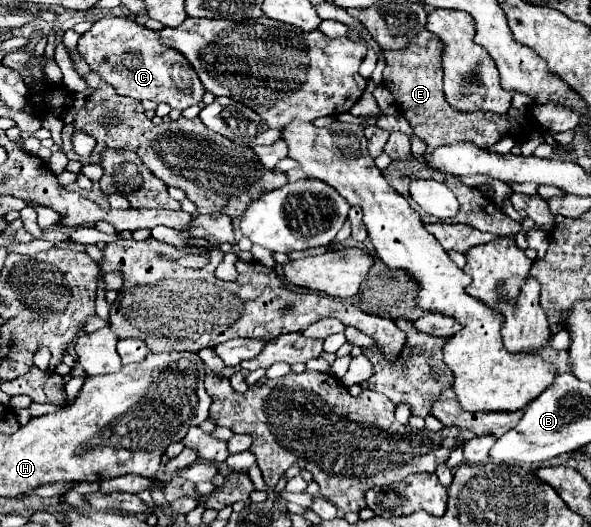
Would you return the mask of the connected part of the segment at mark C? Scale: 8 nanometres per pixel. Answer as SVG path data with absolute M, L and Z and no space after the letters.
M102 17L90 31L86 31L78 41L78 53L86 59L90 69L102 77L108 85L116 89L118 95L132 99L150 99L154 103L168 103L172 109L186 109L198 105L204 95L204 87L194 73L194 67L180 57L176 49L162 45L158 31L138 25L124 17Z

